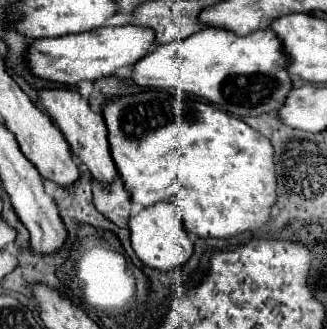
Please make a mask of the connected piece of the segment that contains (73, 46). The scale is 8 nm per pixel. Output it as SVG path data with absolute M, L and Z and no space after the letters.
M141 25L125 27L101 27L87 33L63 35L63 37L45 37L37 39L29 47L29 69L41 79L49 79L64 86L73 87L89 98L95 80L111 77L121 67L131 67L135 61L143 59L155 45L153 29Z

